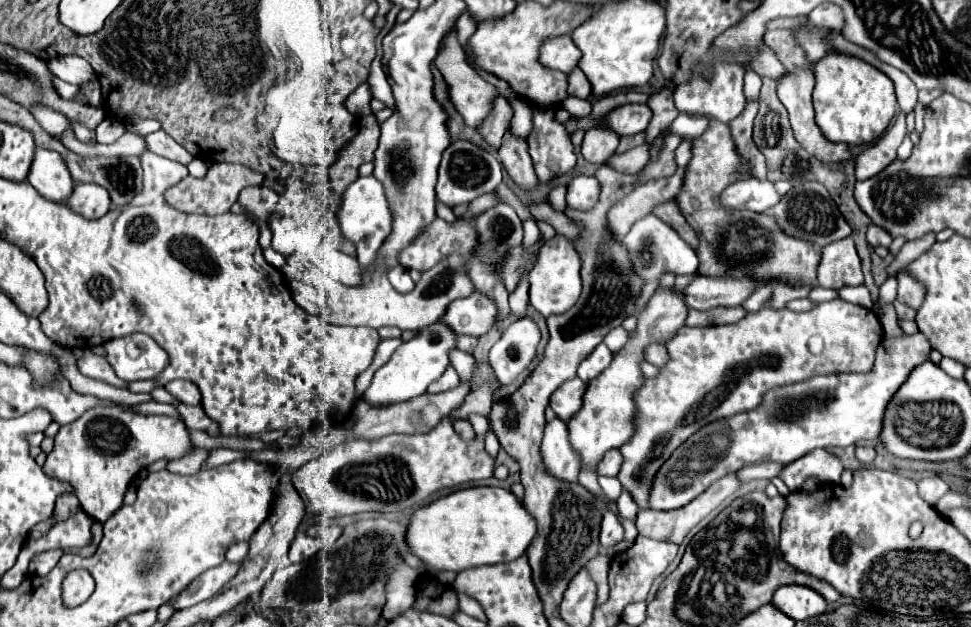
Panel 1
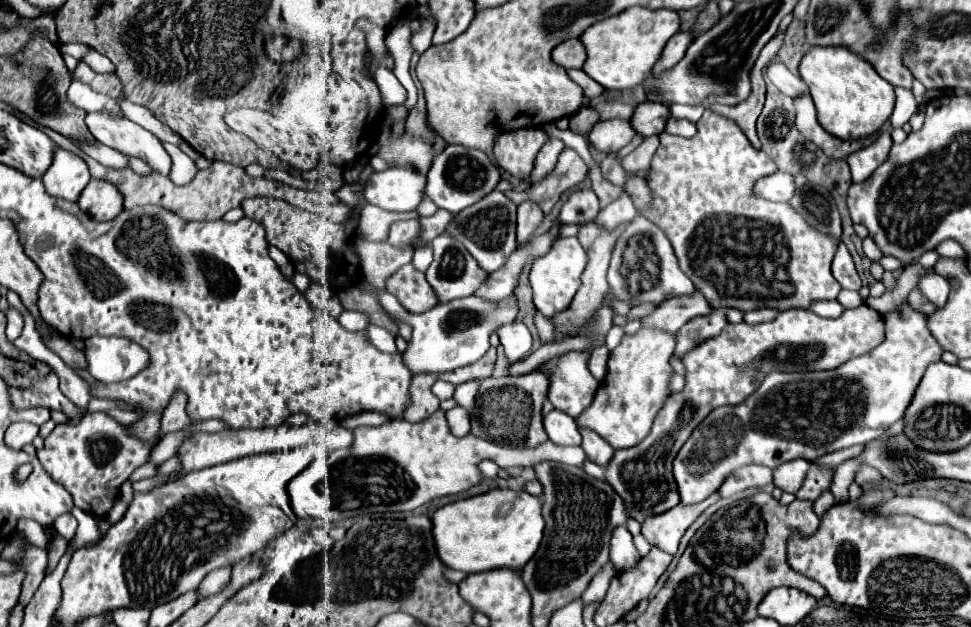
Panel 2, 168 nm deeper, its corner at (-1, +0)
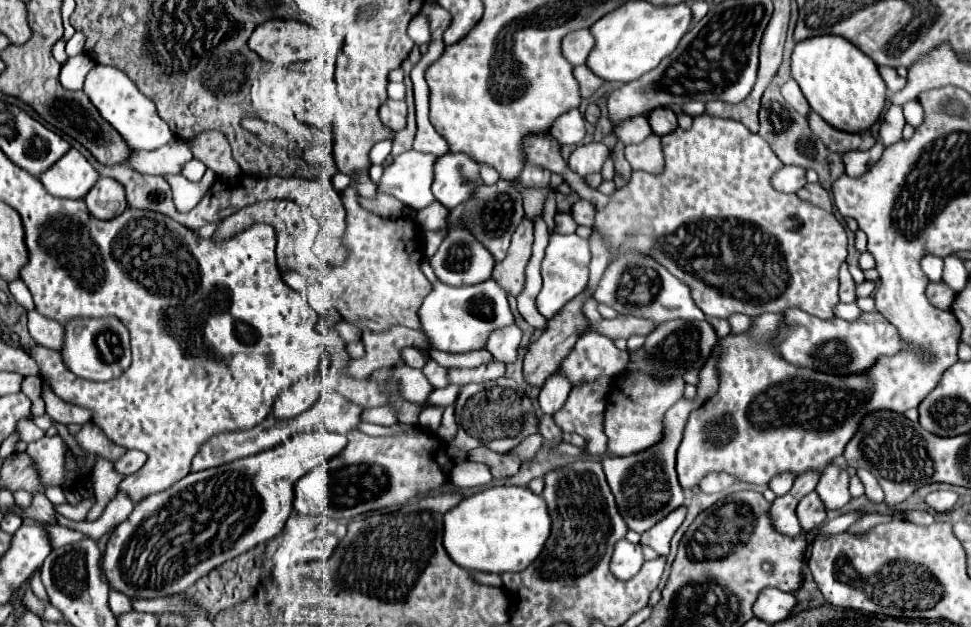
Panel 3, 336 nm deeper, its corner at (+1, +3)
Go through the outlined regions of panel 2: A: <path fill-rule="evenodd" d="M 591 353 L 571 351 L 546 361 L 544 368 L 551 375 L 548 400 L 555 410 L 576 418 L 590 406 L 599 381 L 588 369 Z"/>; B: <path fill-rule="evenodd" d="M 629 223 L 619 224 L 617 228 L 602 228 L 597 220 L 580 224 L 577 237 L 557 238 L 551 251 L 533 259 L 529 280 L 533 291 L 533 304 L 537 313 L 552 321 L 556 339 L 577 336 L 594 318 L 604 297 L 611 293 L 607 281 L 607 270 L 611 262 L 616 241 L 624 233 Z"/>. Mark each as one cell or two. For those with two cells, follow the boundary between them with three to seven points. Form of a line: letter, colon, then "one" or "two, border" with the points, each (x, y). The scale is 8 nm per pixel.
A: one
B: two, border (577, 237), (586, 253), (580, 285), (567, 307), (559, 311), (552, 321)

